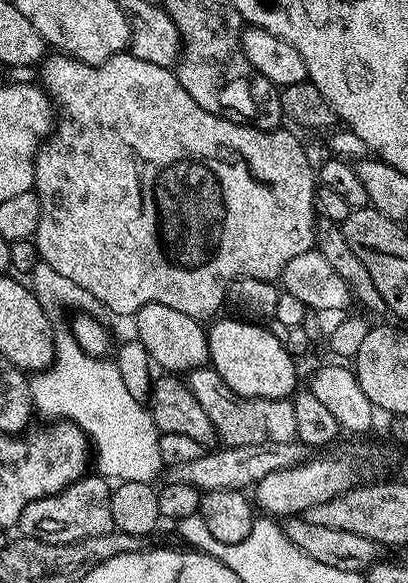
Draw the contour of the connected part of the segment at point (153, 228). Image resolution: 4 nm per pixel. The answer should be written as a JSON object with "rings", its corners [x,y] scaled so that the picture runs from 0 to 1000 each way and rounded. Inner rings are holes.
{"rings":[[[319,87],[279,94],[248,111],[213,111],[164,93],[132,91],[108,101],[98,122],[103,125],[93,132],[100,132],[100,148],[125,166],[142,199],[123,233],[88,262],[83,329],[103,355],[83,408],[88,429],[105,453],[132,458],[132,465],[172,479],[172,485],[191,485],[191,492],[218,503],[238,525],[257,523],[275,537],[328,540],[358,527],[358,520],[407,520],[407,527],[426,527],[426,533],[446,533],[446,540],[466,540],[475,549],[500,554],[537,539],[529,535],[561,508],[571,482],[610,475],[674,484],[721,437],[740,437],[770,425],[779,377],[779,304],[770,283],[755,278],[745,264],[743,245],[713,228],[713,220],[630,221],[623,214],[588,214],[525,197],[485,184],[485,177],[456,163],[456,149],[446,149],[422,118],[387,115],[387,108],[358,108],[358,101],[338,101]]]}

